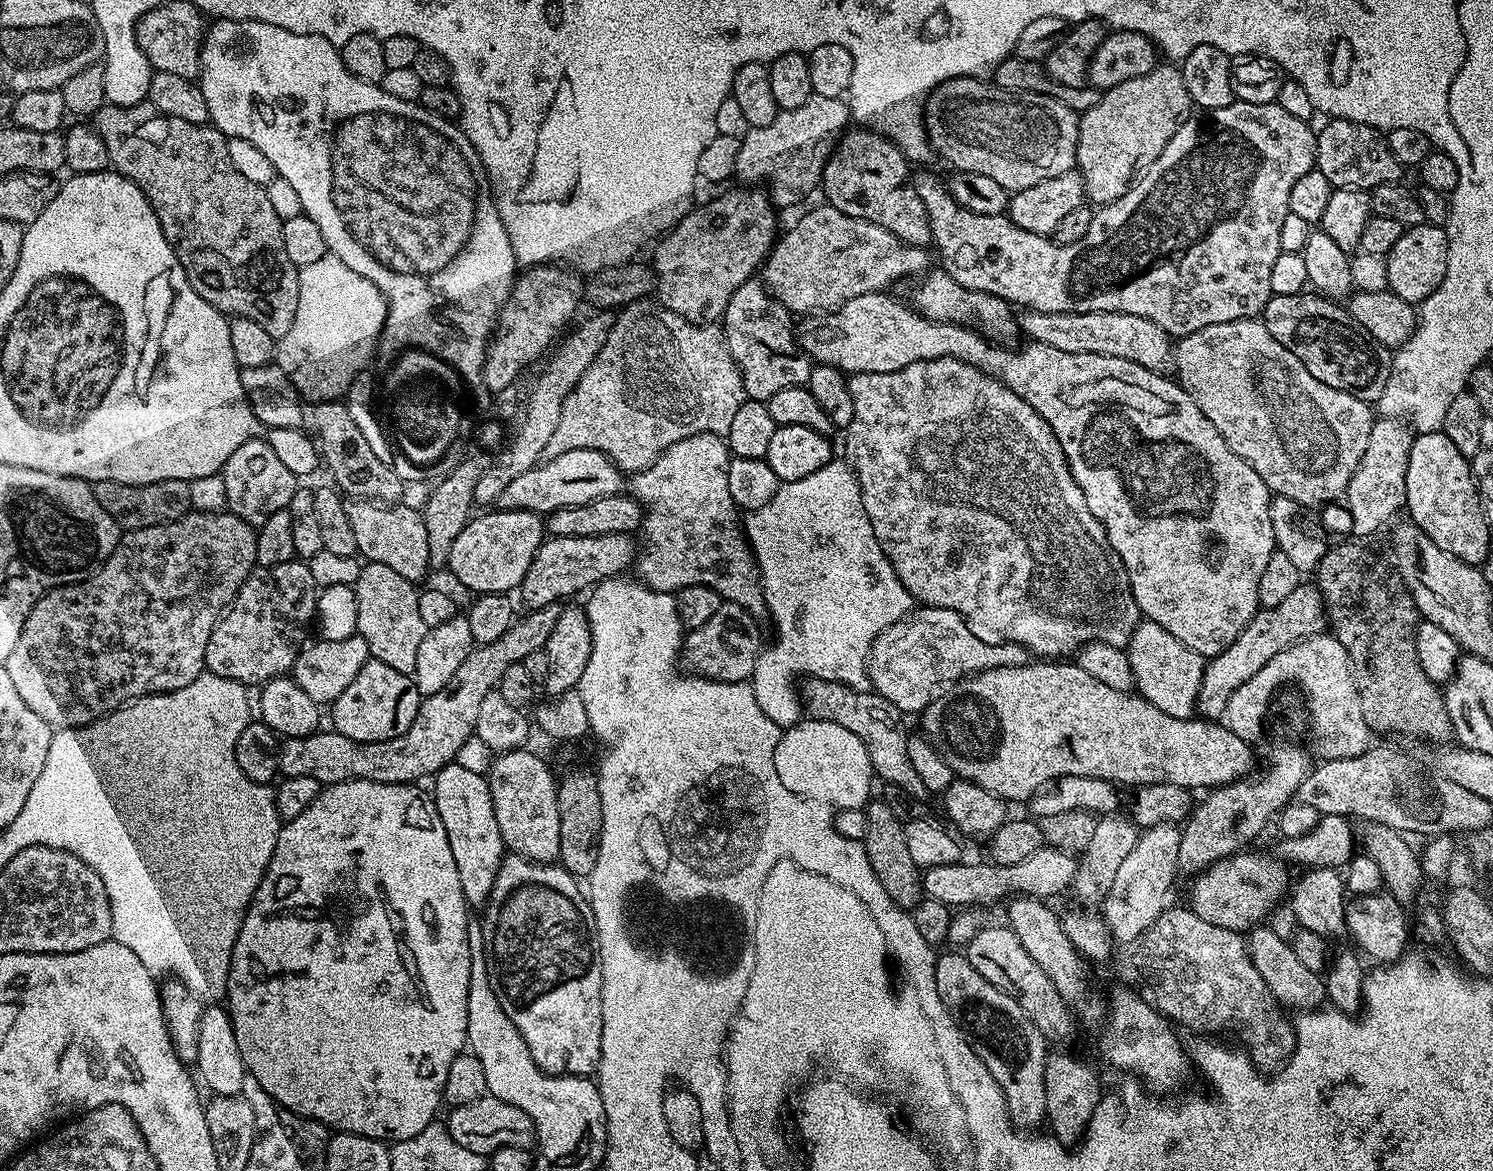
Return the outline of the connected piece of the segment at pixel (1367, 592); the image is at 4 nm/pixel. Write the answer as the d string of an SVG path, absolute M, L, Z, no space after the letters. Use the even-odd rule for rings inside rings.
M1333 543L1315 570L1314 583L1324 599L1326 624L1331 635L1346 646L1354 682L1358 686L1358 698L1362 702L1362 718L1376 734L1397 732L1400 736L1413 736L1416 740L1451 741L1454 733L1450 714L1446 714L1441 685L1426 678L1426 670L1422 670L1422 662L1418 662L1416 626L1421 623L1422 617L1414 598L1389 565L1387 568L1370 549L1363 548L1360 545L1363 543L1354 543L1358 544Z

